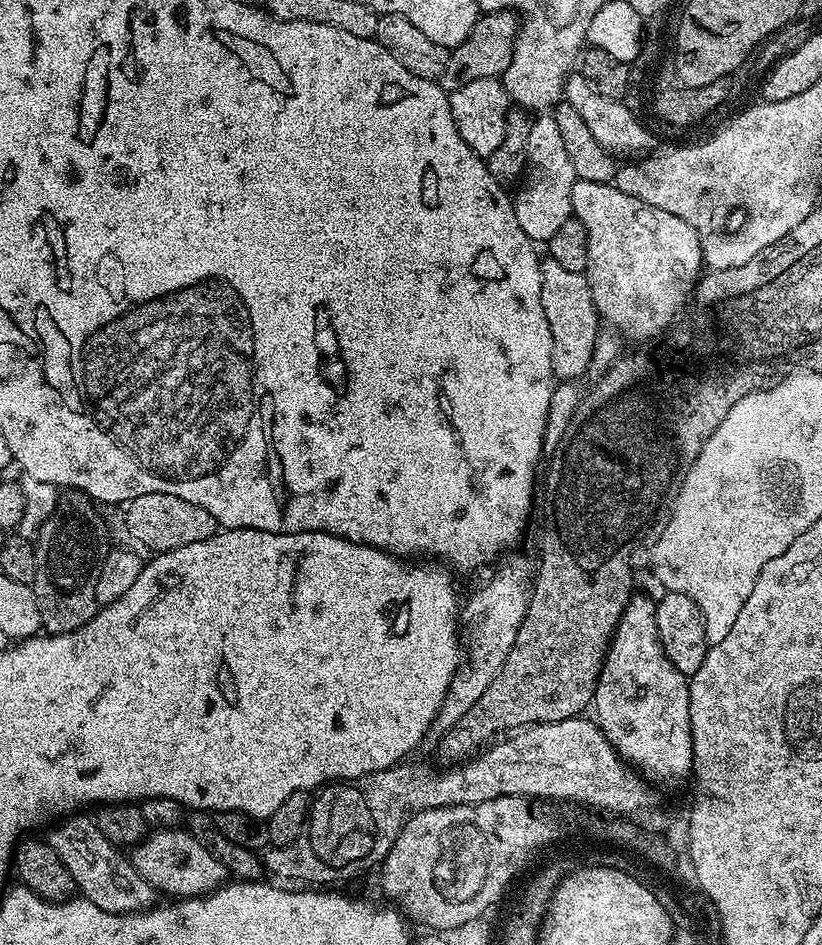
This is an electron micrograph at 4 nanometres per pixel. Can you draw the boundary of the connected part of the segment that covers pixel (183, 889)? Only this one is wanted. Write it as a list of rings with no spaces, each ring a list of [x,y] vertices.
[[[183,827],[157,828],[149,831],[148,835],[131,849],[132,865],[154,886],[157,893],[168,898],[187,898],[190,896],[207,896],[215,892],[221,884],[229,879],[230,874],[214,858],[209,851],[202,848],[201,843]]]

